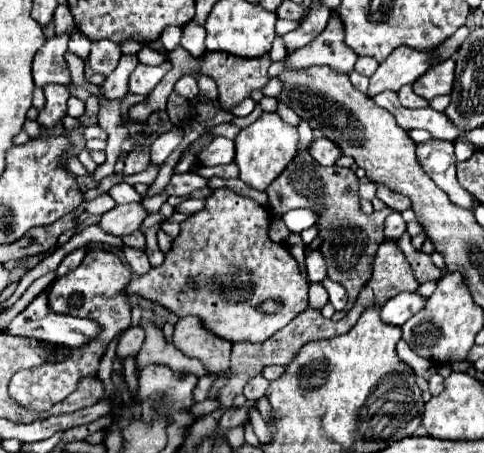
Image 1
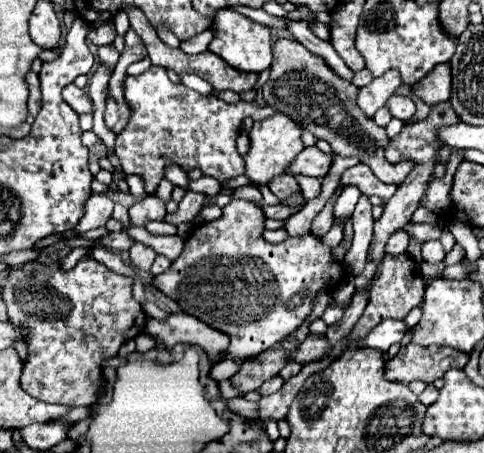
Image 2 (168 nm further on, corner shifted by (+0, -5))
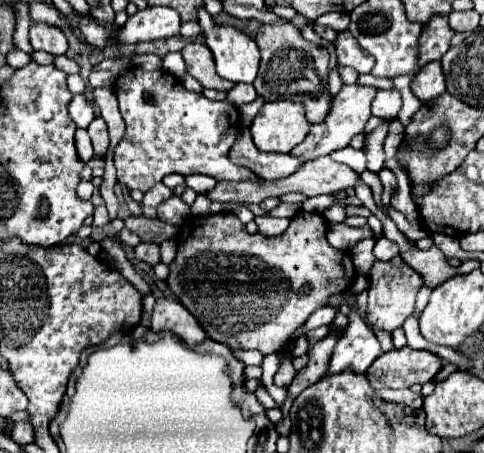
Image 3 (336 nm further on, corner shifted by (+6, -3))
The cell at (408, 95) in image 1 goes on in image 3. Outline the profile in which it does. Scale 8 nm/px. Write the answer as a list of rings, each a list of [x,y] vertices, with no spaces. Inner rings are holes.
[[[379,90],[371,104],[371,112],[381,118],[397,118],[401,106],[403,100],[397,90]]]

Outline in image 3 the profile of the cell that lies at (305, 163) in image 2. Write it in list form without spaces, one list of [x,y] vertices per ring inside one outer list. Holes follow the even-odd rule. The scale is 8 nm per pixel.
[[[241,130],[241,134],[237,134],[237,142],[231,146],[229,158],[235,164],[253,170],[263,180],[287,178],[293,170],[299,170],[301,164],[305,164],[295,154],[265,154],[257,150],[249,130]]]

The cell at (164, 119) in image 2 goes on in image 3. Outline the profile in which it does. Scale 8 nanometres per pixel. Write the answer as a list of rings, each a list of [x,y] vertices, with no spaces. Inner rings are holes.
[[[131,68],[125,74],[121,74],[115,80],[115,94],[119,100],[119,110],[125,120],[125,134],[121,142],[115,148],[115,166],[117,166],[117,180],[127,184],[129,190],[141,190],[147,192],[151,186],[161,182],[167,174],[207,174],[215,178],[217,182],[229,180],[239,182],[245,178],[257,178],[251,170],[245,170],[243,166],[233,164],[227,154],[229,148],[237,136],[237,108],[229,104],[227,100],[215,102],[205,98],[203,94],[195,94],[183,88],[179,78],[159,70],[159,72],[147,72],[143,68]]]

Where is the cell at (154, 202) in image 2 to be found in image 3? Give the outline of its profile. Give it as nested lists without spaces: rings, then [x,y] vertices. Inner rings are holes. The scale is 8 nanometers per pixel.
[[[159,182],[159,184],[155,184],[151,190],[145,192],[145,196],[143,196],[143,200],[141,200],[141,206],[153,206],[153,208],[157,208],[157,206],[159,206],[163,200],[167,200],[169,196],[173,196],[173,190],[167,188],[163,182]]]

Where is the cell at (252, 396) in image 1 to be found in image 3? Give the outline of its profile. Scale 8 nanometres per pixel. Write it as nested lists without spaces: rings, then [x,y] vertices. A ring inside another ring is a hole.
[[[287,358],[287,360],[279,366],[279,370],[277,370],[275,378],[273,378],[273,384],[275,384],[275,386],[281,386],[281,388],[287,388],[287,386],[291,384],[291,380],[293,380],[295,374],[297,374],[297,372],[295,372],[293,366],[291,366],[291,358]]]

